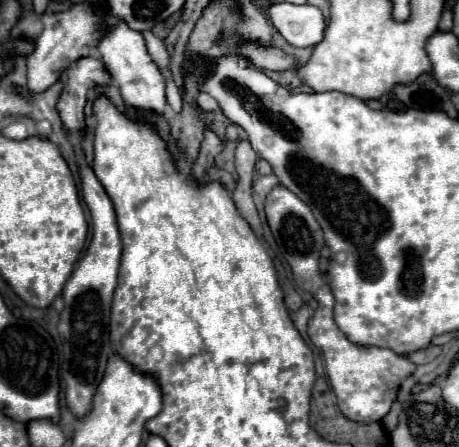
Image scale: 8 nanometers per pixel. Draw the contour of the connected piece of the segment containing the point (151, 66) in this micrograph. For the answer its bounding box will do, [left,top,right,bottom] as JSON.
[98,20,166,114]

